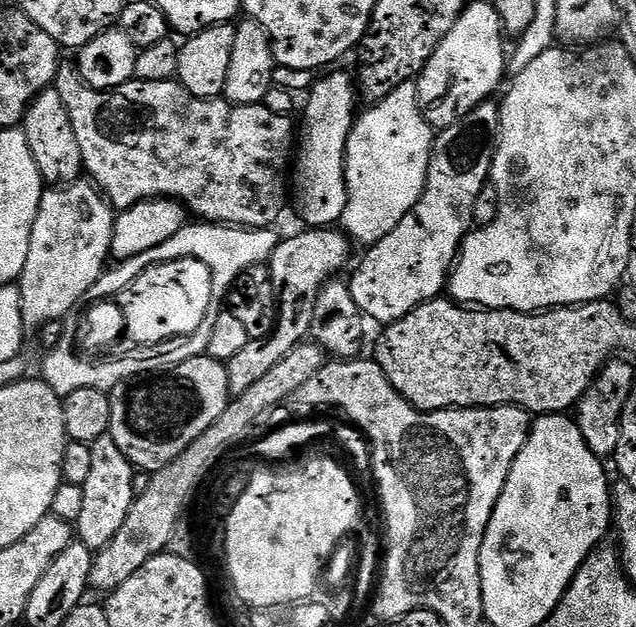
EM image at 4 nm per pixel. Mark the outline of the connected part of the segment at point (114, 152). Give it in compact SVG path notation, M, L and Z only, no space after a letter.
M63 63L57 68L57 80L55 88L59 95L63 95L63 103L67 106L67 111L71 114L71 127L75 127L75 140L79 143L79 151L83 151L84 172L91 178L92 184L101 190L106 201L113 206L114 210L124 211L135 207L144 201L155 201L158 199L172 199L181 202L194 218L205 223L214 225L227 225L230 227L240 227L242 229L268 229L276 226L276 221L280 219L281 212L285 209L285 201L291 197L291 181L285 176L290 176L291 162L295 153L295 121L292 116L275 114L263 103L260 105L233 105L226 101L224 96L219 97L196 97L191 95L181 86L180 81L139 81L131 80L123 83L114 89L96 89L88 85L81 77L76 64Z

